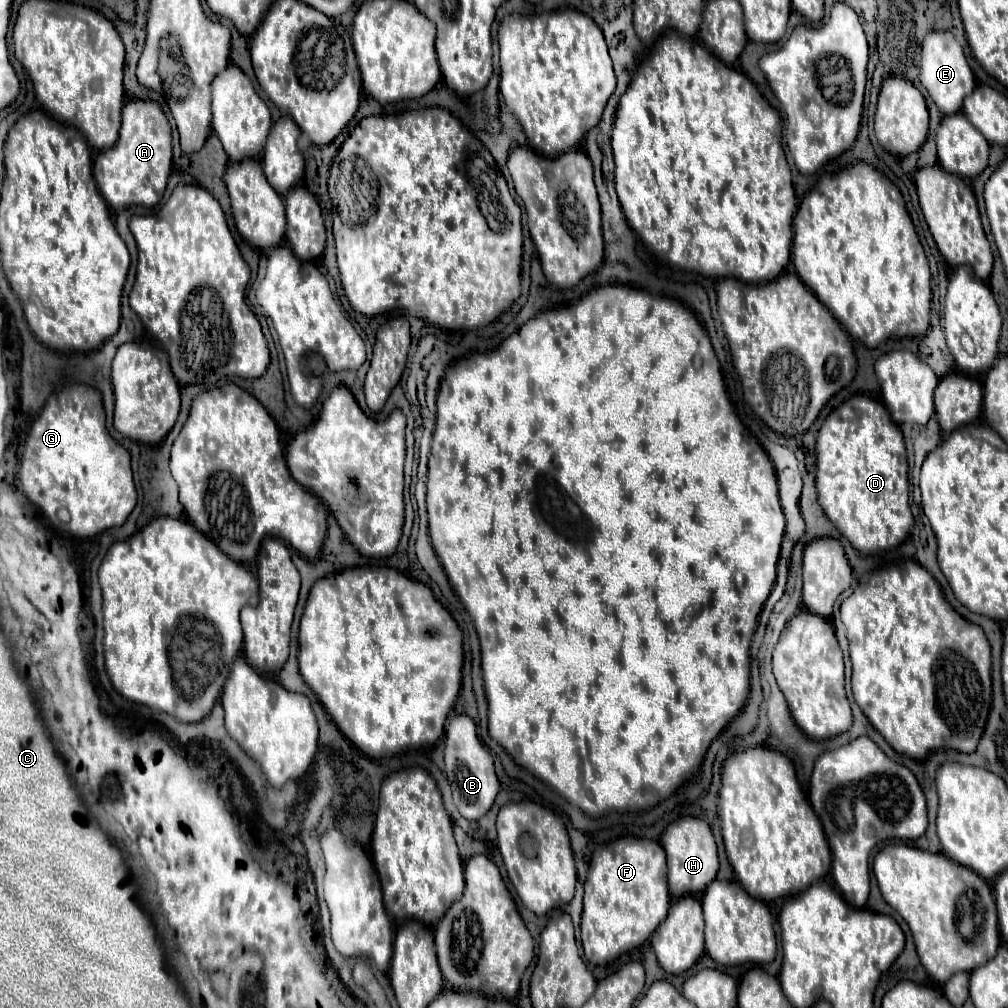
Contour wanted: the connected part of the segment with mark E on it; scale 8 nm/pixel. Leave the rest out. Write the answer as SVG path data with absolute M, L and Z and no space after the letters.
M930 32L922 42L922 66L920 66L920 82L936 102L938 110L944 116L958 114L962 110L962 100L970 94L976 86L974 74L966 62L962 46L950 32Z

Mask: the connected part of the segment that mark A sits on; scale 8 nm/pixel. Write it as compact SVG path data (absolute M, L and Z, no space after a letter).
M132 100L122 110L120 138L114 148L94 160L94 178L108 208L142 204L156 206L166 190L172 170L172 132L162 108L152 100Z

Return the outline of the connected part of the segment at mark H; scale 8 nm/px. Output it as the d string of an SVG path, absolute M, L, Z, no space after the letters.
M686 816L672 822L662 836L662 846L668 858L668 888L674 898L698 894L716 878L718 850L710 826L704 820Z

